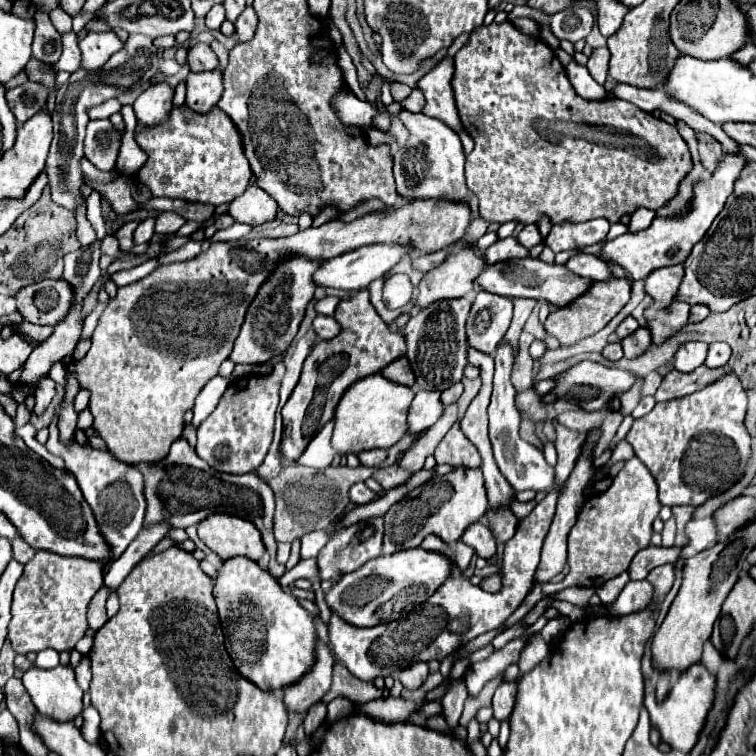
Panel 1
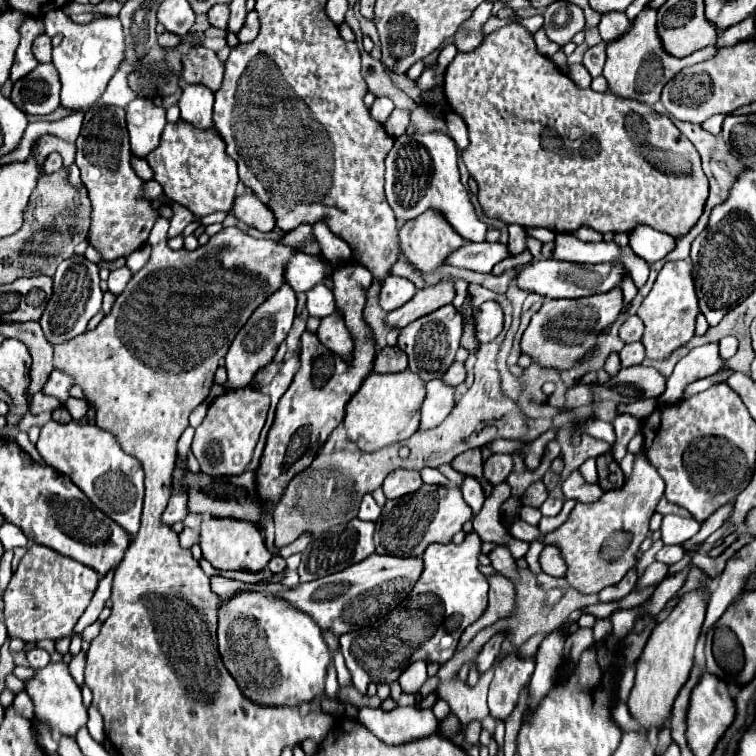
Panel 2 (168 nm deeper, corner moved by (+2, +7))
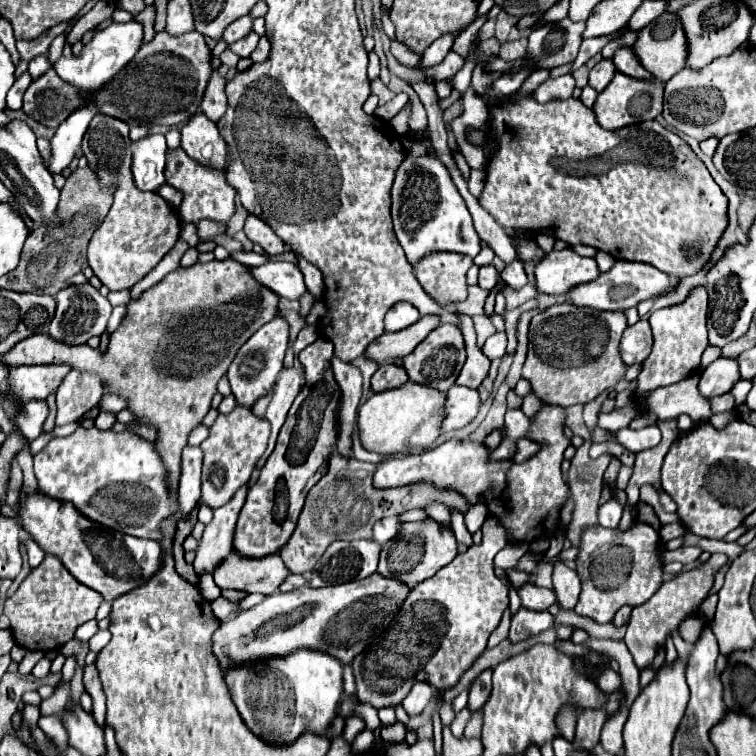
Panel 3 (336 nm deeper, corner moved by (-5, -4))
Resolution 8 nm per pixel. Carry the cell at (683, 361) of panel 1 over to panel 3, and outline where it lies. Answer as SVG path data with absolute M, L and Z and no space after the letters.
M719 358L711 366L707 366L699 380L699 392L707 398L727 394L741 380L737 360Z

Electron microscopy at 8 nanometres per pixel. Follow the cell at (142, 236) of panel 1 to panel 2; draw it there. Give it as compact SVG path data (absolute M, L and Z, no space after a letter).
M114 105L88 109L76 149L76 165L92 201L92 225L88 235L90 243L102 253L102 259L106 261L130 255L146 243L158 211L150 207L148 199L142 199L142 179L130 165L130 141L124 109Z

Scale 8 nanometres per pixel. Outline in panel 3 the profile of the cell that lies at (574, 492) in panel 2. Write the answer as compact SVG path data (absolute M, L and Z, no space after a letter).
M611 498L607 504L599 506L599 524L603 528L617 528L621 516L623 516L623 506L615 498Z

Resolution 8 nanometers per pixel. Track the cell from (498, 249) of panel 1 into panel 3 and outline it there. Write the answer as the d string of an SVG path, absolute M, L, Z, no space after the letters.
M483 266L479 268L479 280L477 280L477 286L483 288L483 290L493 290L495 284L497 284L497 270L493 266Z

